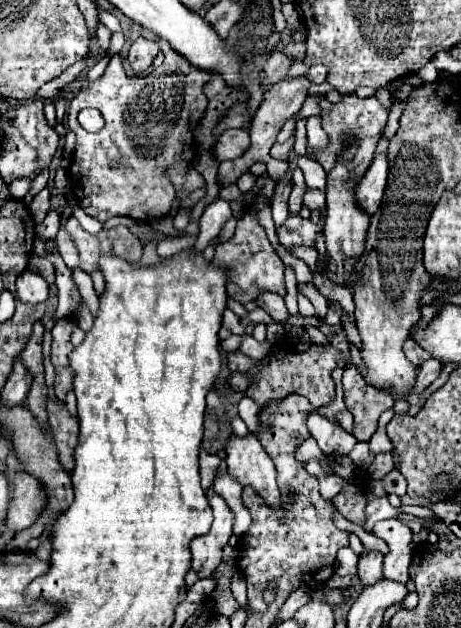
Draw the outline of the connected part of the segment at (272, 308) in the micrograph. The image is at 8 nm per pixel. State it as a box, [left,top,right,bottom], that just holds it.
[258,292,288,326]

